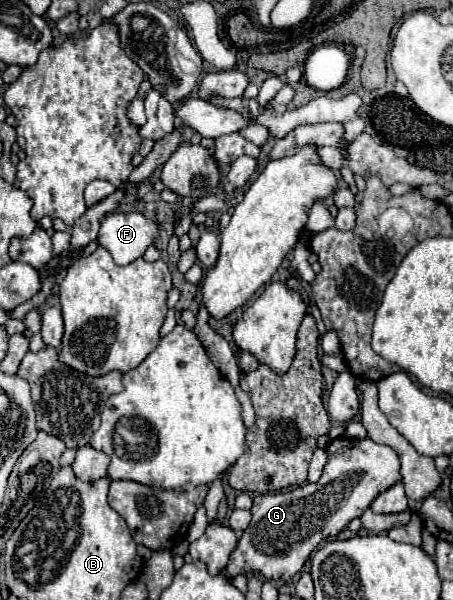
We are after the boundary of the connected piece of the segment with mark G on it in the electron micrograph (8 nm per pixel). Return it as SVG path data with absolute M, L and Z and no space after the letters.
M344 436L336 438L326 446L326 456L328 456L328 462L326 462L324 472L316 484L306 482L306 484L296 486L294 490L288 490L288 492L258 494L254 498L252 522L244 530L242 538L238 540L238 548L232 552L230 564L226 568L226 572L230 576L244 574L244 572L258 572L258 574L272 578L272 580L292 578L294 574L298 574L302 570L304 562L308 560L312 550L318 548L318 544L322 540L336 538L348 526L350 520L362 516L362 512L374 502L374 498L378 494L386 492L388 488L392 488L394 484L398 484L402 480L400 460L398 460L396 452L390 446L376 444L370 438L364 438L364 440L354 440L354 438L344 438Z

